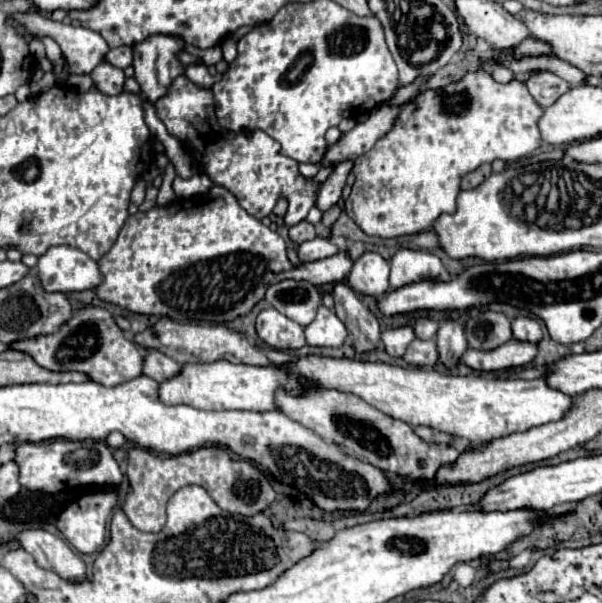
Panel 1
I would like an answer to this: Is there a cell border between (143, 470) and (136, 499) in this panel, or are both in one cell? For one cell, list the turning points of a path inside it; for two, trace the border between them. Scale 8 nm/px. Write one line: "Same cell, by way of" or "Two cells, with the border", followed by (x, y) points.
Same cell, by way of (147, 482)

